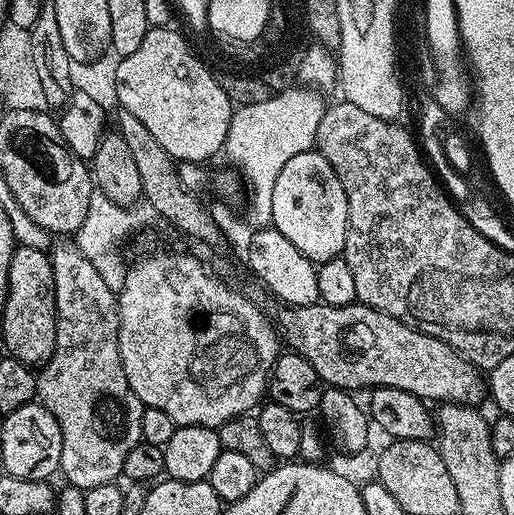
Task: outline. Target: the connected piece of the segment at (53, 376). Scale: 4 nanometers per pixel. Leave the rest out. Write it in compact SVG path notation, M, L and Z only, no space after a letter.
M75 243L56 244L50 250L53 279L55 280L55 318L57 319L57 343L46 365L38 370L38 404L44 405L57 419L61 427L62 480L84 491L93 487L112 484L123 472L125 455L141 440L141 415L145 406L137 399L129 379L125 379L125 367L121 367L121 351L117 343L119 330L119 299L101 279Z

